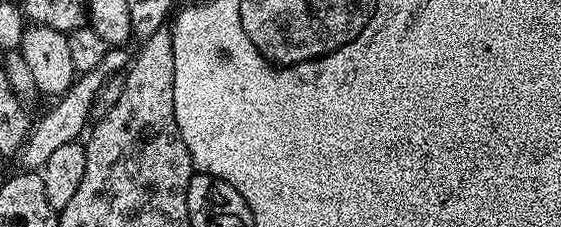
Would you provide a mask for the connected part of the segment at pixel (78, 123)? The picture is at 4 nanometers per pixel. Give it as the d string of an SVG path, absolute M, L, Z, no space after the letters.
M110 48L105 54L103 63L99 63L99 67L80 74L74 80L72 87L60 99L52 102L53 107L42 117L38 125L36 122L32 126L29 136L21 144L19 158L21 157L20 168L22 170L39 171L58 147L63 147L63 143L71 143L78 140L86 132L87 126L91 121L92 104L95 103L99 87L102 87L103 83L107 83L107 79L110 76L116 74L118 70L128 64L129 57L124 53L125 51L122 48Z

